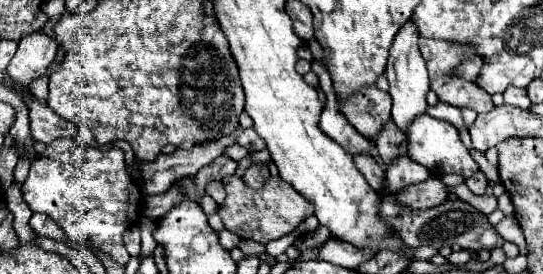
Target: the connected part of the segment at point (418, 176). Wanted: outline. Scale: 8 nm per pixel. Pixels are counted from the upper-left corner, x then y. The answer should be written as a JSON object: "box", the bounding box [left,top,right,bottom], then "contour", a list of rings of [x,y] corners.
{"box":[387,156,431,194],"contour":[[[399,156],[395,160],[391,160],[389,170],[387,170],[387,182],[389,182],[389,190],[395,194],[401,188],[415,184],[415,182],[423,182],[431,176],[431,172],[423,166],[419,166],[417,162],[413,162],[407,156]]]}

